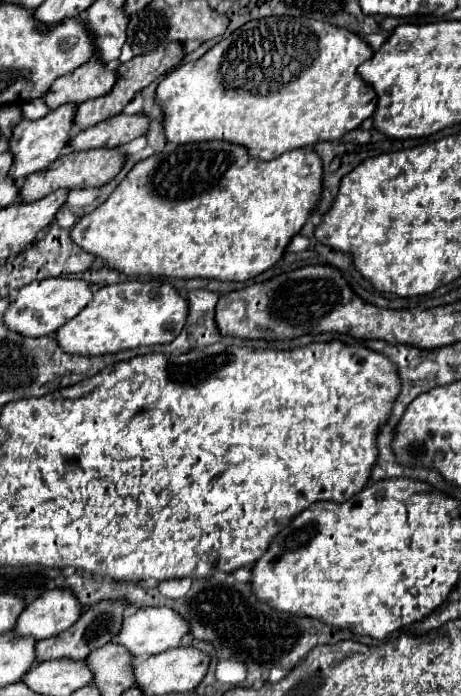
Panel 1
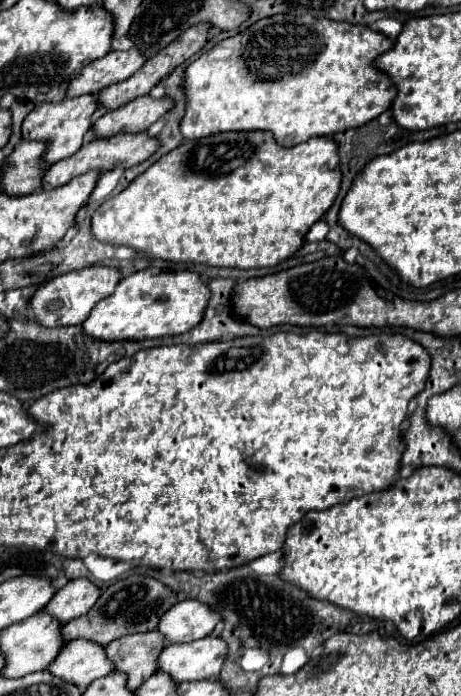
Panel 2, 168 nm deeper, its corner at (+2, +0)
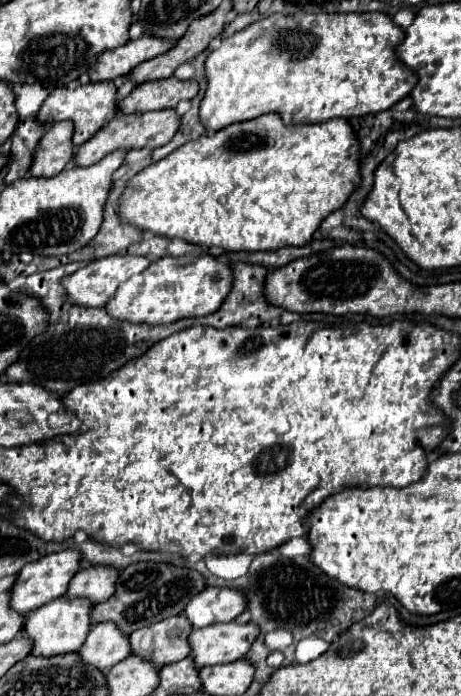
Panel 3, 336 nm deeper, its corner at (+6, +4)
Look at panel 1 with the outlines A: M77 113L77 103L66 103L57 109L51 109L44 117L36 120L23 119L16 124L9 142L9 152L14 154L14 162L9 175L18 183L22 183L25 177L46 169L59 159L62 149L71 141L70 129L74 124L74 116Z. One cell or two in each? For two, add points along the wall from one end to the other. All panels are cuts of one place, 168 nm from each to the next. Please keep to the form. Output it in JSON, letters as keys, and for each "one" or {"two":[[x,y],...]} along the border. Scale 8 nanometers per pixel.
{"A":"one"}

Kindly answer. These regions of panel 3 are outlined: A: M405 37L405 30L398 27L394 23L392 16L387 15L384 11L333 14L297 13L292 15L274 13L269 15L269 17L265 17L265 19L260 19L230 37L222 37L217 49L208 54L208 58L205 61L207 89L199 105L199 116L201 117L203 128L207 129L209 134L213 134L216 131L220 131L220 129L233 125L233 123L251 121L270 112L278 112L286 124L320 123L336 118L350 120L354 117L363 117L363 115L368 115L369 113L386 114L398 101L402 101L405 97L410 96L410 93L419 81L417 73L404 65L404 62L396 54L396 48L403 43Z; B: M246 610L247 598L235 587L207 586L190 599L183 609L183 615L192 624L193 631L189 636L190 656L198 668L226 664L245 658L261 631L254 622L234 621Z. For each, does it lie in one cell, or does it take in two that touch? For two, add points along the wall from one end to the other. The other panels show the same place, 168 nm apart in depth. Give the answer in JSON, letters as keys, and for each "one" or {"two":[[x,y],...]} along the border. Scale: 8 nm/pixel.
{"A":"one","B":{"two":[[233,621],[207,624],[204,627],[193,628]]}}

